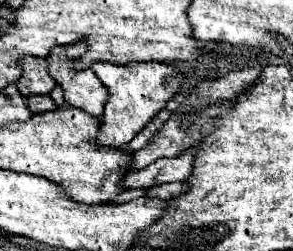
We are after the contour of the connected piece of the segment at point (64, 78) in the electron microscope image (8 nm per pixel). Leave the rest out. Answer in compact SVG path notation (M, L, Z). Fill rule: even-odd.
M76 41L70 47L56 47L56 51L48 55L50 75L64 89L64 97L72 107L78 107L92 117L102 117L110 93L106 93L106 87L92 69L74 69L76 57L84 53L86 41Z

